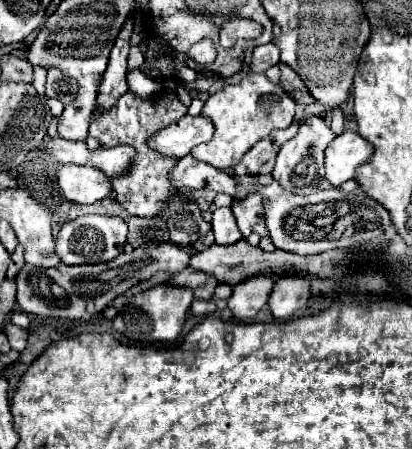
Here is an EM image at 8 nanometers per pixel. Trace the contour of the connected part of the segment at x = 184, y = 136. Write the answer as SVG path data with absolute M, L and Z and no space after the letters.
M184 115L178 123L174 121L172 125L164 127L162 131L154 133L148 139L148 147L156 149L158 153L166 157L184 157L192 151L192 147L200 143L208 143L214 135L214 125L208 117L190 117Z

